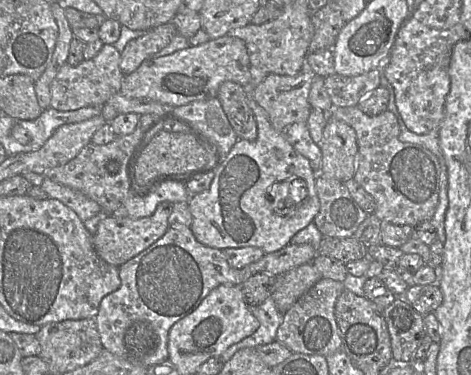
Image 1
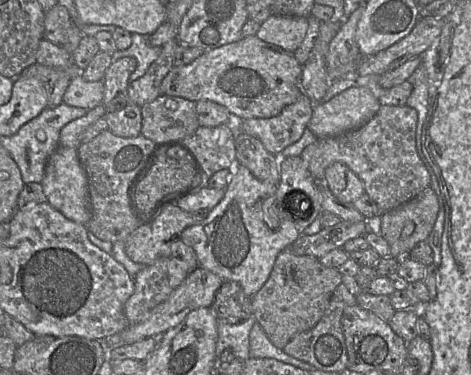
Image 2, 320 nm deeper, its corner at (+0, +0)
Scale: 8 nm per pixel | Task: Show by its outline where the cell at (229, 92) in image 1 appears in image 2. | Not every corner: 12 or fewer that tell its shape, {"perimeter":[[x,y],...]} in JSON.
{"perimeter":[[235,132],[237,163],[278,185],[279,155],[258,138]]}

